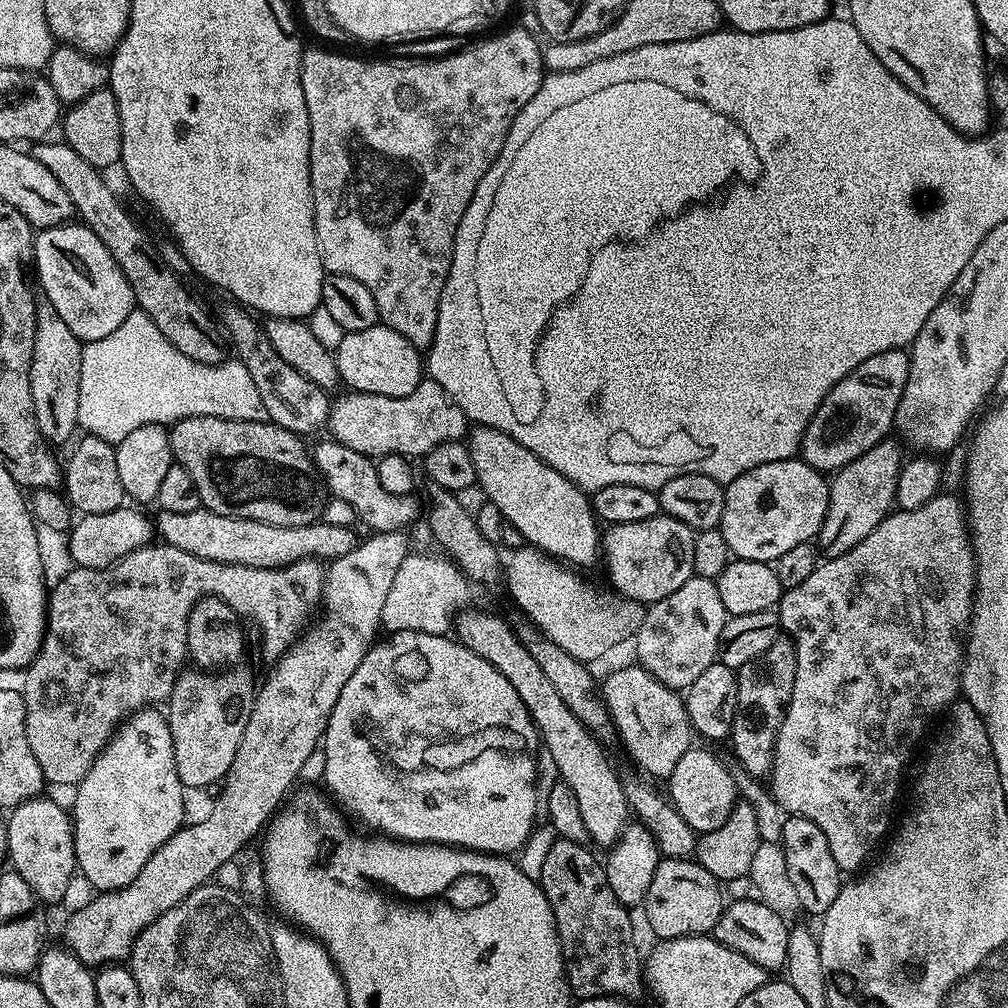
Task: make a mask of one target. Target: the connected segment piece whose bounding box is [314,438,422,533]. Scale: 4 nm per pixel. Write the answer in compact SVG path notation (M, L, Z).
M325 438L314 448L316 468L324 480L324 486L335 499L342 502L350 502L354 506L357 521L377 532L398 532L407 529L407 524L416 520L416 515L421 515L422 504L416 501L415 495L399 496L398 494L386 494L382 490L382 482L378 482L375 463L369 457L363 456L358 450L350 450L350 446L340 444L337 440Z

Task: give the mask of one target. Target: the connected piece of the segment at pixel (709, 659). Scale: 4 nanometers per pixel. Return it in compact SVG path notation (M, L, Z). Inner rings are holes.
M693 574L674 594L647 605L644 621L634 633L639 667L654 674L667 688L687 690L706 666L717 663L718 638L728 618L722 598L718 598L716 581Z

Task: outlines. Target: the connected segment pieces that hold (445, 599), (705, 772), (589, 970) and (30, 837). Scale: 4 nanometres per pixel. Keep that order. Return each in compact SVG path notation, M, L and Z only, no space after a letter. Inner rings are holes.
M412 552L402 560L382 610L381 627L387 633L408 631L441 636L451 631L457 612L469 603L471 585L448 557L440 556Z
M699 746L689 748L686 754L682 754L682 758L678 758L678 766L674 766L674 770L666 777L666 784L668 784L667 798L671 800L672 805L678 810L678 814L682 814L682 818L686 818L686 822L697 834L718 830L718 826L722 826L722 822L726 822L726 818L730 818L732 807L738 803L736 783L729 765L724 765L714 753L707 752L706 749L699 748Z
M557 838L546 853L546 863L538 881L541 890L550 902L554 914L556 933L560 939L560 953L564 959L564 976L568 979L569 993L576 1000L614 996L629 998L642 992L642 952L636 949L636 932L632 929L629 909L610 890L610 882L604 873L603 863L591 852L591 847Z
M41 794L11 809L8 821L8 860L11 867L34 890L45 905L56 904L68 892L72 875L77 875L76 851L72 837L72 821L60 804Z

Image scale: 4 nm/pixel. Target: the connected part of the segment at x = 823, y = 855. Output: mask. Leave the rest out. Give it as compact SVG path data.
M789 815L782 830L780 844L784 849L786 874L794 886L799 907L804 912L823 914L830 902L838 898L842 883L842 873L838 862L834 862L834 854L830 854L830 842L826 842L826 834L822 834L822 830L818 830L810 818Z

